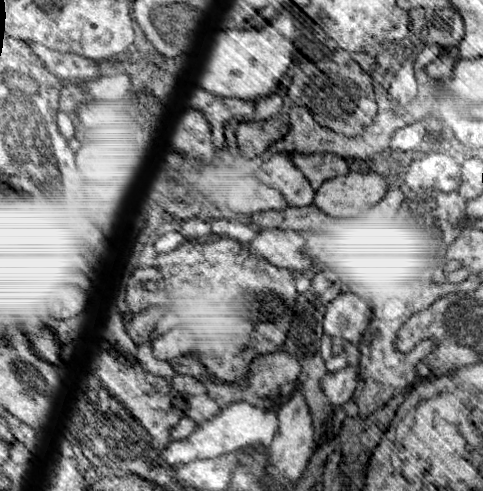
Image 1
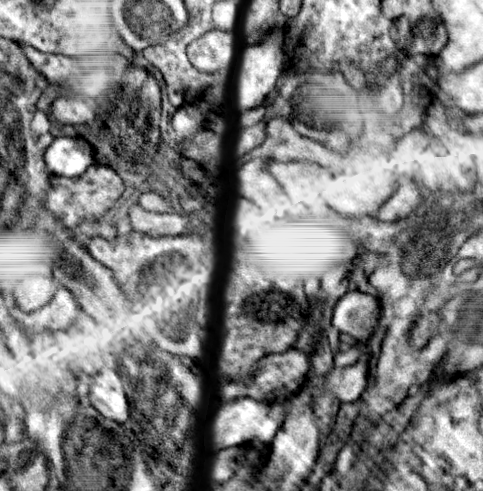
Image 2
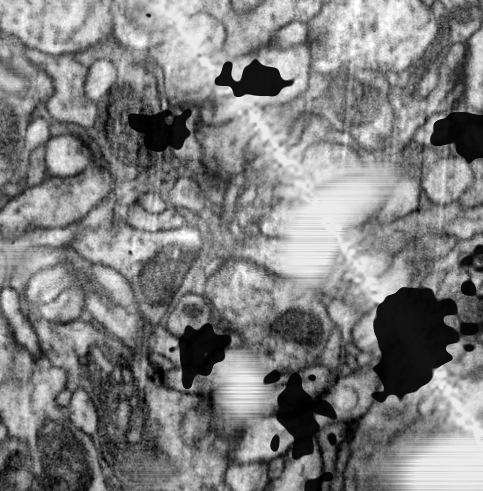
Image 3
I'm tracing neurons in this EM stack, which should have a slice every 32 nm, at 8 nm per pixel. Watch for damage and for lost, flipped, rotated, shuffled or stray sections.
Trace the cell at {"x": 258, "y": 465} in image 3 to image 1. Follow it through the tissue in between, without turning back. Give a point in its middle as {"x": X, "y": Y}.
{"x": 207, "y": 475}

